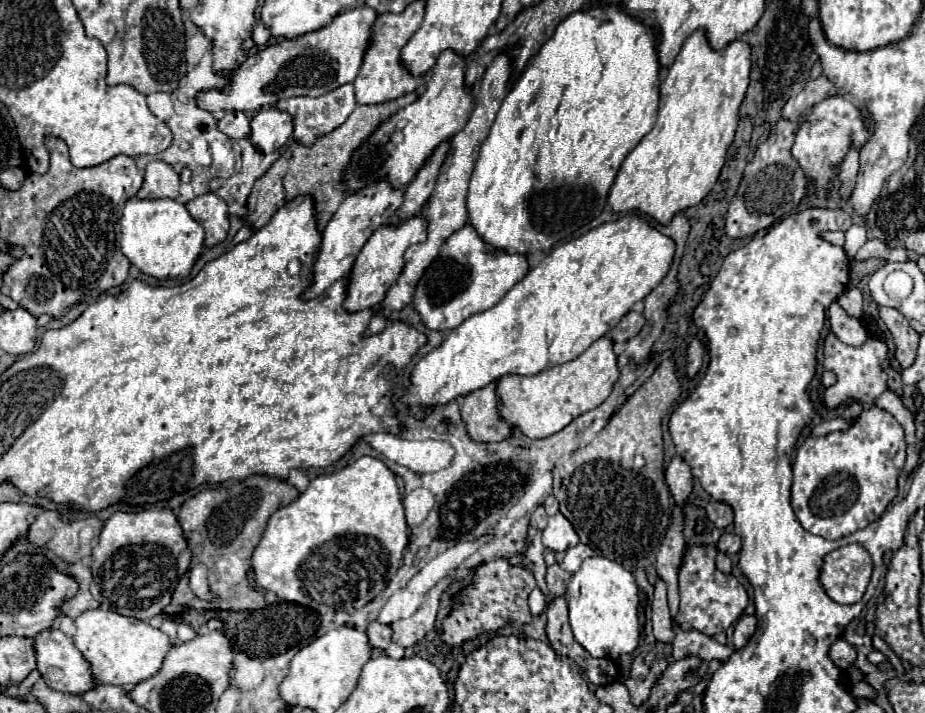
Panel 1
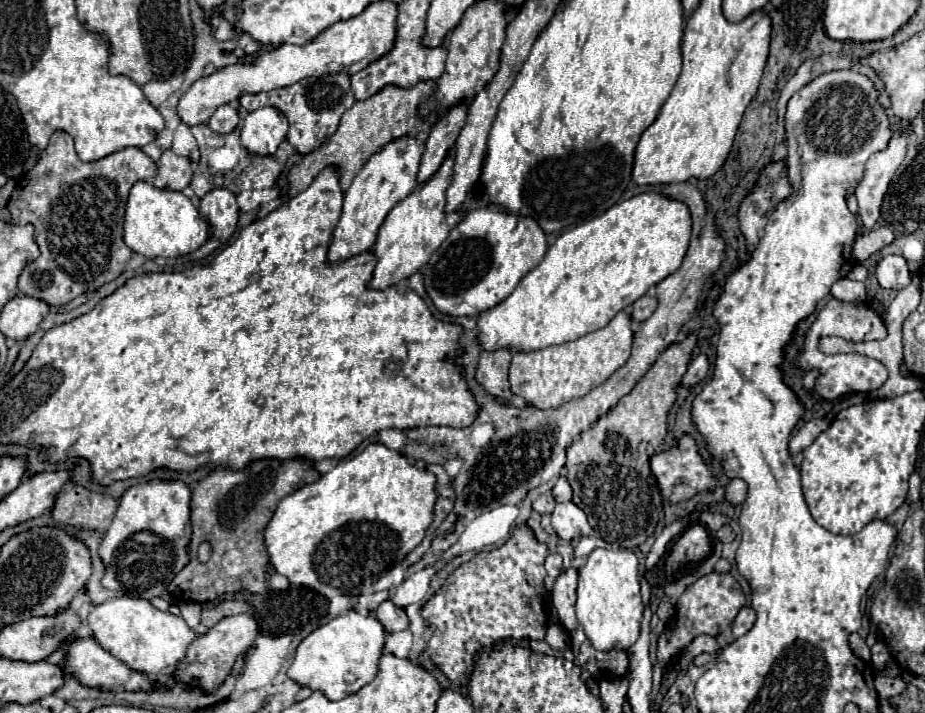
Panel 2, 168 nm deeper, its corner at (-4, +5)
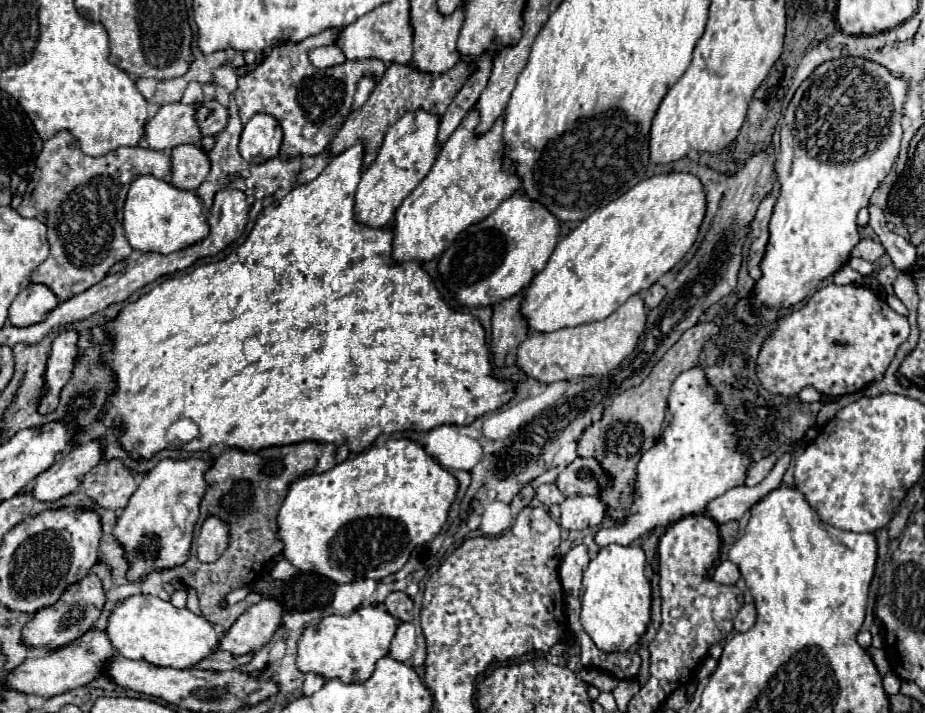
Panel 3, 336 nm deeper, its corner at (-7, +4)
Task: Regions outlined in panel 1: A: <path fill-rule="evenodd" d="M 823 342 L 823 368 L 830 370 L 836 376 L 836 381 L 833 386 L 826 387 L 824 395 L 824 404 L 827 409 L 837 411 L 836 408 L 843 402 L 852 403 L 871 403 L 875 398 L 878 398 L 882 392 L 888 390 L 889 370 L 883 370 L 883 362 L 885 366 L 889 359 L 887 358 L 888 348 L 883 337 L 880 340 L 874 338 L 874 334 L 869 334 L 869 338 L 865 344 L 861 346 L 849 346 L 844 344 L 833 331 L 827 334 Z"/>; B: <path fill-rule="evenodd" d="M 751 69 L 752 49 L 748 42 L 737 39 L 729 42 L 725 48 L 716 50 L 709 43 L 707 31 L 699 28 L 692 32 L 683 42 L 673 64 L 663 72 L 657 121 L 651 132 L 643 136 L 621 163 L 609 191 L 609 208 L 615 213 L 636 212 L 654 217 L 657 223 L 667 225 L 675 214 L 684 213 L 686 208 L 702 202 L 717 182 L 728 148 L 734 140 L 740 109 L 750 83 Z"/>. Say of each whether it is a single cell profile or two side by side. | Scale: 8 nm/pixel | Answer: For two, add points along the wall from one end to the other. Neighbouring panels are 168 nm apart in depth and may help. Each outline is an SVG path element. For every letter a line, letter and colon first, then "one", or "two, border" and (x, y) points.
A: one
B: one

